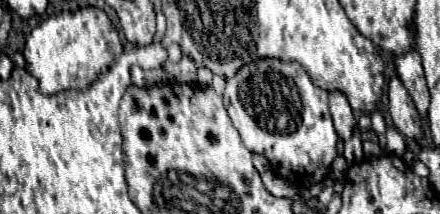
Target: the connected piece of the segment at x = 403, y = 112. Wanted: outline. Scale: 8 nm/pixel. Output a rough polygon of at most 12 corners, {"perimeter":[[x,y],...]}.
{"perimeter":[[398,76],[388,84],[394,126],[418,142],[422,118]]}

